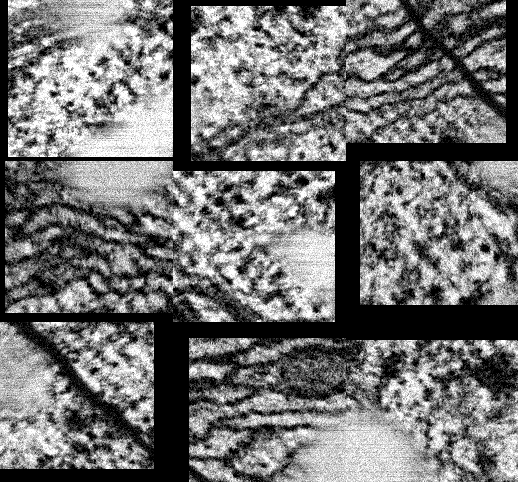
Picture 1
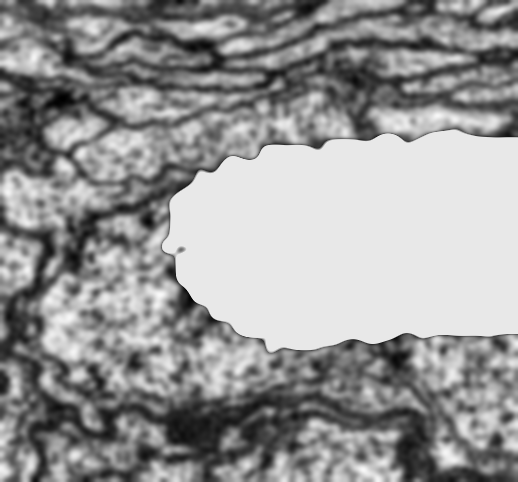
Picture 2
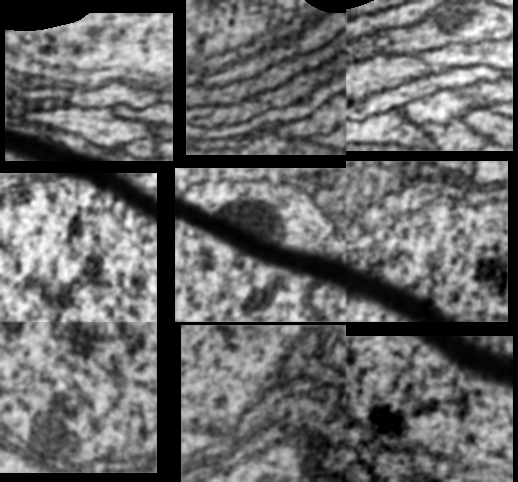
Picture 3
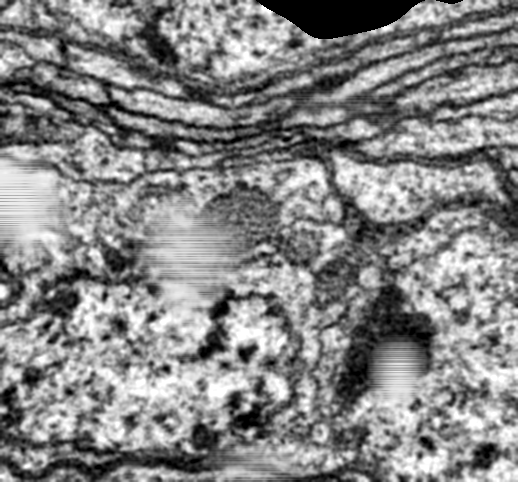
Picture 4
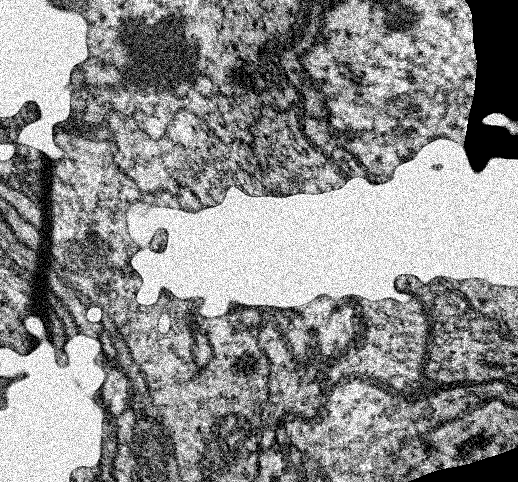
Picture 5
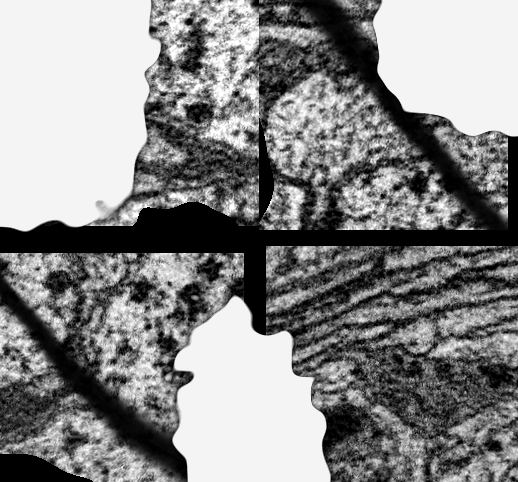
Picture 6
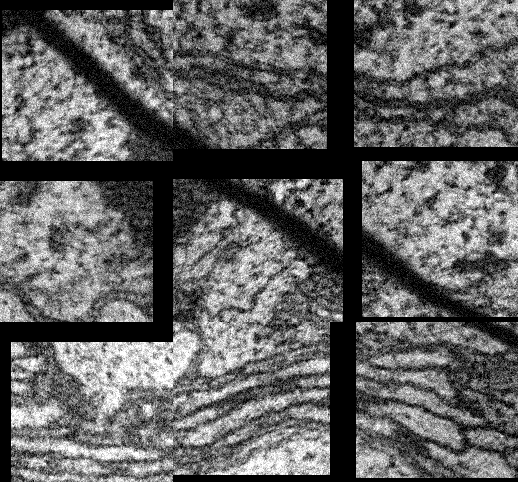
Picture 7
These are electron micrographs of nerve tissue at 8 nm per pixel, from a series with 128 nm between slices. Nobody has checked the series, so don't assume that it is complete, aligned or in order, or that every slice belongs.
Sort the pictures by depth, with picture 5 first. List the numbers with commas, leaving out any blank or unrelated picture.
5, 7, 4, 2, 6, 3, 1

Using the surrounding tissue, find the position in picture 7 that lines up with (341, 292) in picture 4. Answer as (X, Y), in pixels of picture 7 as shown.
(224, 239)

